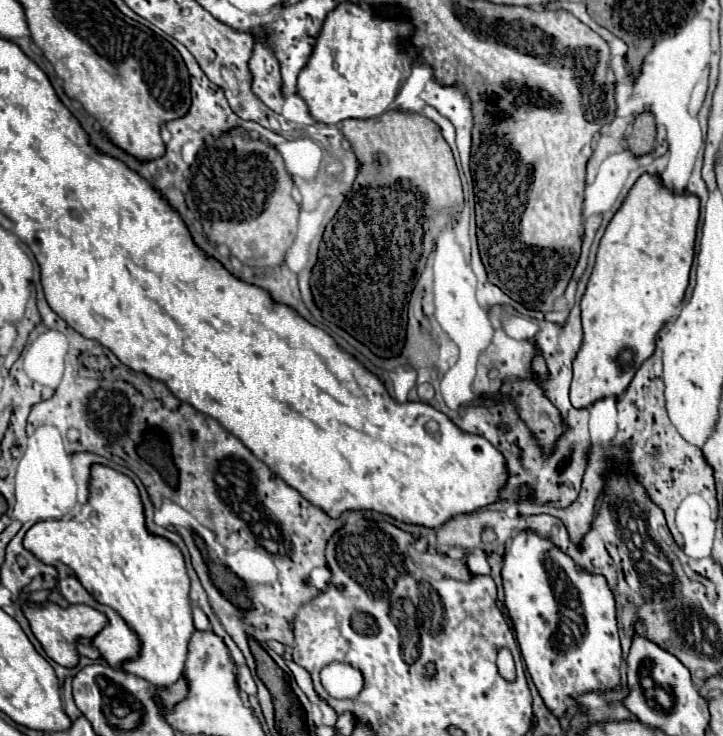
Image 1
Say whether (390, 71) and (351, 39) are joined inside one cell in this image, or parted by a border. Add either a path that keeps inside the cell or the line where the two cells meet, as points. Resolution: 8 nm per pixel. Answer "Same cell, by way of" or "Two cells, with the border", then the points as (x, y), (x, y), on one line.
Same cell, by way of (369, 59)

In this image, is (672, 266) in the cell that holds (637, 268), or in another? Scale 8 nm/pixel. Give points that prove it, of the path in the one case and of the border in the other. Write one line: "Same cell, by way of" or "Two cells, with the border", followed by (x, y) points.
Same cell, by way of (655, 267)

